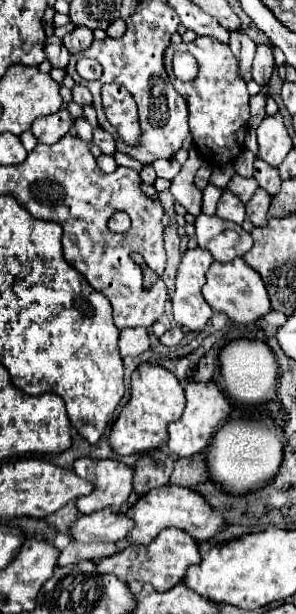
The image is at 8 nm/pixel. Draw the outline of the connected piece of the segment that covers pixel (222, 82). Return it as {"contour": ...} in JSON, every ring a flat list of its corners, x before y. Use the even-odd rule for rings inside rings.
{"contour":[[197,36,193,42,171,42,163,54,165,70,175,90,187,100,191,136,201,156,211,164,231,164,243,150,247,120,249,120,249,92,247,82,239,76,239,66,229,46,215,42,211,36],[177,50,185,50,195,56,199,74,193,82,179,82,171,70,171,58]]}

